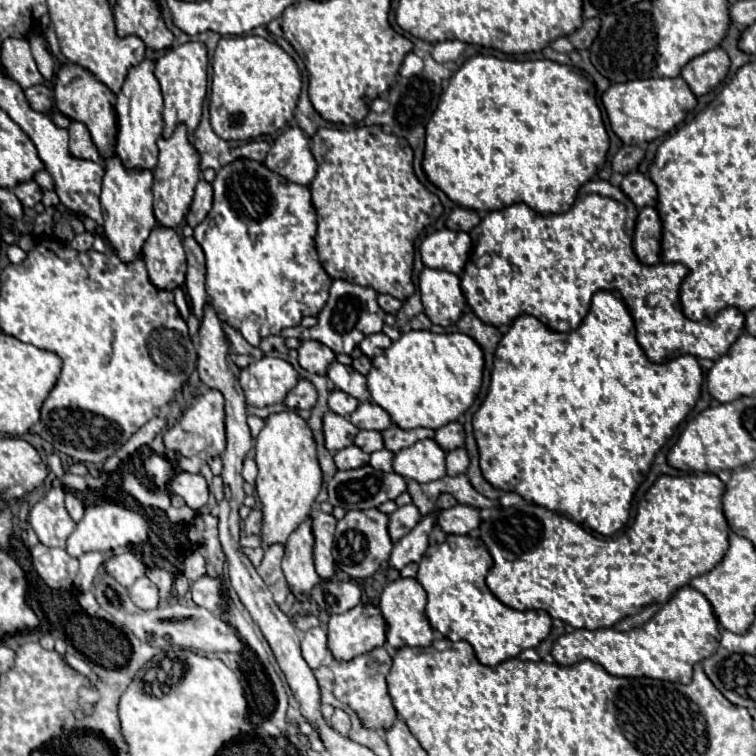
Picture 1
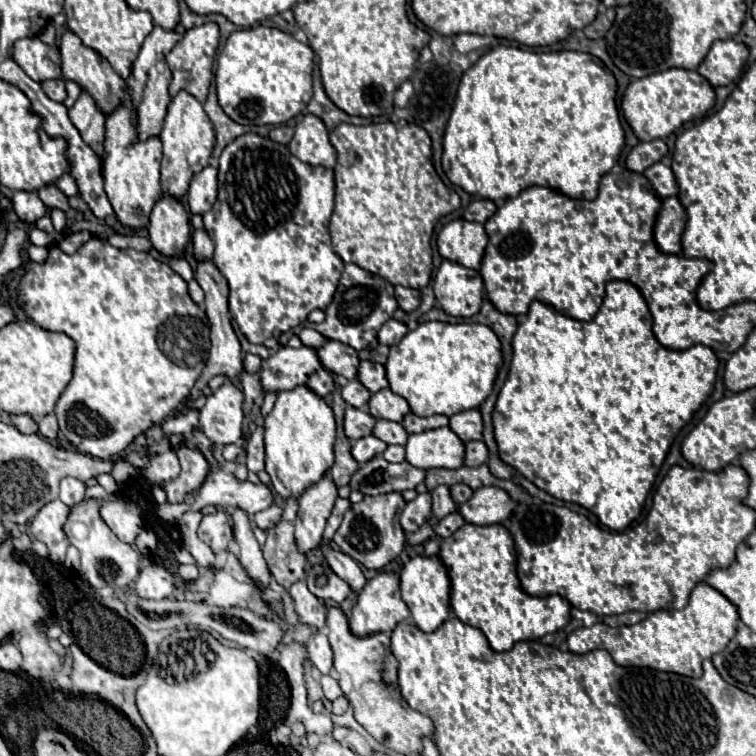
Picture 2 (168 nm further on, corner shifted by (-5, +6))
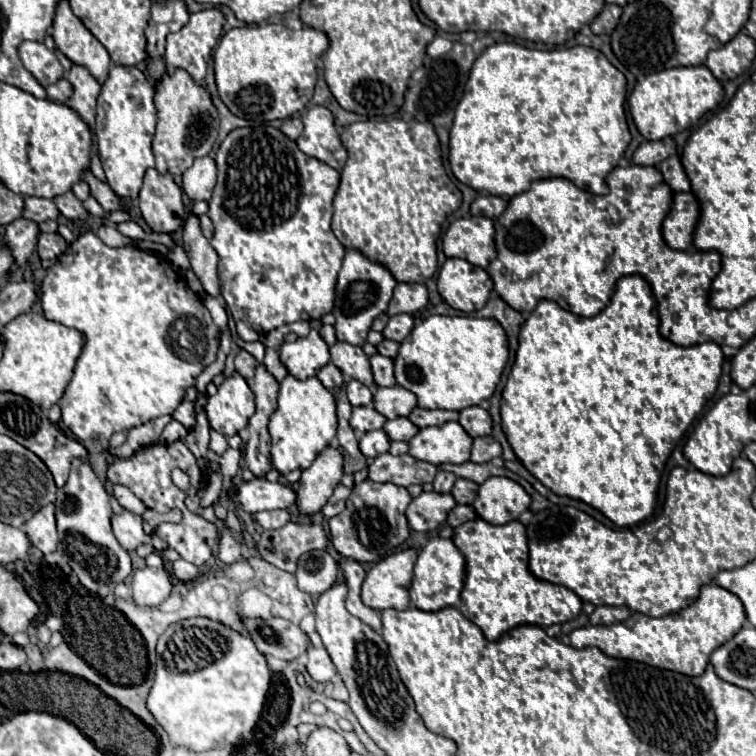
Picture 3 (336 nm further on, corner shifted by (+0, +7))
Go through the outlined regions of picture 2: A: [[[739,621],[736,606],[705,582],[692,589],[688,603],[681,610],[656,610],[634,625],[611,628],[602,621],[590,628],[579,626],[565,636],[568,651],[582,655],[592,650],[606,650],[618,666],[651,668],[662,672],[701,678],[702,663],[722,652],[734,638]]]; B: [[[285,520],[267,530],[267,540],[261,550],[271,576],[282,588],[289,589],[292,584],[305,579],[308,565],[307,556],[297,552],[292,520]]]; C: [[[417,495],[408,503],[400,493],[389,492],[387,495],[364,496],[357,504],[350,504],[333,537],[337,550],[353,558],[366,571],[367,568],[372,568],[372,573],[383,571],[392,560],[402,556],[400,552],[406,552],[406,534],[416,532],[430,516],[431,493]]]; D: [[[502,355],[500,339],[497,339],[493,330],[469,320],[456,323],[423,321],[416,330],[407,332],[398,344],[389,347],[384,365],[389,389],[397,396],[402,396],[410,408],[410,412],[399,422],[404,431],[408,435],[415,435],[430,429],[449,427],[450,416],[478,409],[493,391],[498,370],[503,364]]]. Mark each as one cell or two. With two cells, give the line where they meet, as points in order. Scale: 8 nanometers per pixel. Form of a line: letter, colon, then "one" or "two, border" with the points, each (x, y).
A: one
B: one
C: two, border (406, 502), (398, 514), (399, 523), (406, 533)
D: two, border (410, 411), (421, 416), (441, 414), (448, 418)

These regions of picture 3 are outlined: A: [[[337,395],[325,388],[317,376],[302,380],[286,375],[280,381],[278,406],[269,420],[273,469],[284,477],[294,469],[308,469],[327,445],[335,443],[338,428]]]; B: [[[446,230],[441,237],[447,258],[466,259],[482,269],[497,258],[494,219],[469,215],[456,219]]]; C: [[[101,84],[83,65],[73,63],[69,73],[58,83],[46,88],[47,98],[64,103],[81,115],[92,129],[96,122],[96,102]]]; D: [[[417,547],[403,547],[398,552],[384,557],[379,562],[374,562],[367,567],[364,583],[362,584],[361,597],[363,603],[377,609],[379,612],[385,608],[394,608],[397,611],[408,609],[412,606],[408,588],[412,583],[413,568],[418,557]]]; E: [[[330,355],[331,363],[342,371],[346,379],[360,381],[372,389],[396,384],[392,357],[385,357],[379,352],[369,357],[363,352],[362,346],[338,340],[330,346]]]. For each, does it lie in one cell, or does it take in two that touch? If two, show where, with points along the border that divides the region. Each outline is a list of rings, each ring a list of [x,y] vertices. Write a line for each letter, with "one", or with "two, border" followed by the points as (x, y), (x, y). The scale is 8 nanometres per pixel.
A: one
B: one
C: two, border (66, 77), (66, 80), (73, 89), (72, 95), (65, 103)
D: one
E: two, border (370, 357), (370, 367), (376, 385)

